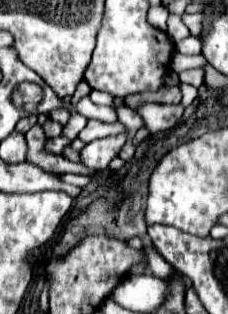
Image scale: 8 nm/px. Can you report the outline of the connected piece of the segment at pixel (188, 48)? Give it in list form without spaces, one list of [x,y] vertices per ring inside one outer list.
[[[188,36],[182,42],[178,42],[176,48],[178,48],[180,54],[200,54],[202,52],[202,42],[196,36]]]

